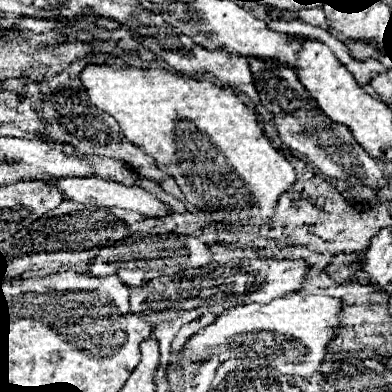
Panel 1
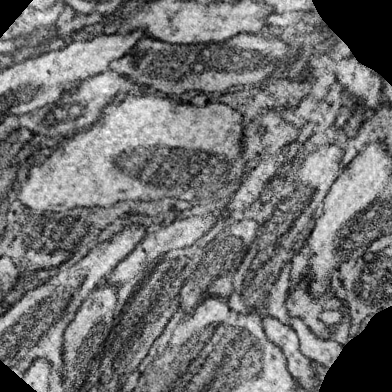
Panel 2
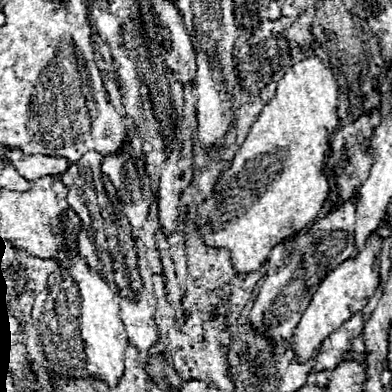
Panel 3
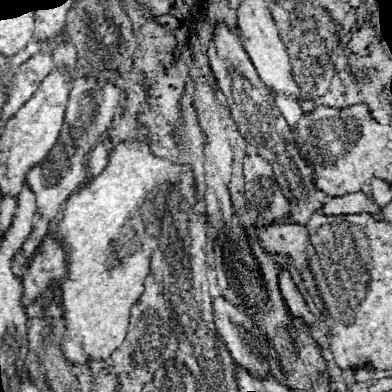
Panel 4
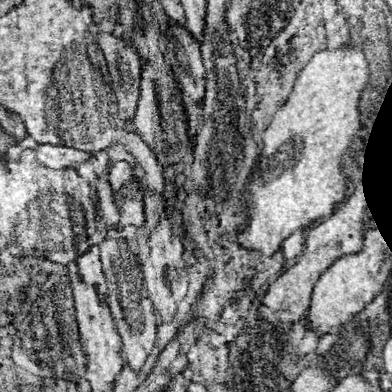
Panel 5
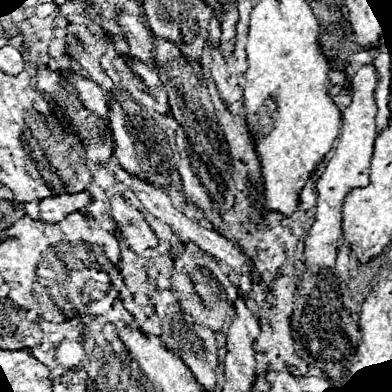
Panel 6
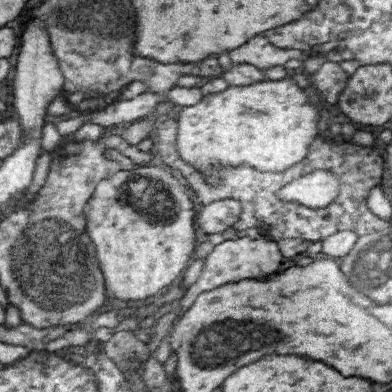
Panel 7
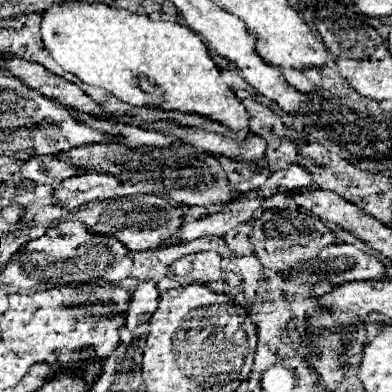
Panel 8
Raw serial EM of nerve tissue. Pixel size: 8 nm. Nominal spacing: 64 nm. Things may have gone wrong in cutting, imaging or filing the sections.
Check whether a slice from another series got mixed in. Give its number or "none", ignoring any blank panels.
7

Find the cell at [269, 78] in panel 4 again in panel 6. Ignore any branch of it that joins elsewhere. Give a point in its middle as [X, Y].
[179, 391]

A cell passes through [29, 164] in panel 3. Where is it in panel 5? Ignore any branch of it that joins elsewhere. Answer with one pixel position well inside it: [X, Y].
[54, 157]

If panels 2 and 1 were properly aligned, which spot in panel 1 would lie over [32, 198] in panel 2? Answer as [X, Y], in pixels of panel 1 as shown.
[87, 73]

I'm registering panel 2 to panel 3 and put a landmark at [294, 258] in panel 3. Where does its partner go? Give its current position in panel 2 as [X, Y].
[178, 82]

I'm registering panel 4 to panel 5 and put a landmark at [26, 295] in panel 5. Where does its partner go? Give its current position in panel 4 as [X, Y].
[340, 63]

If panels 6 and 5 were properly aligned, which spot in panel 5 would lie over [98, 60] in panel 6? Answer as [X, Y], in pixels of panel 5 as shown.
[158, 33]

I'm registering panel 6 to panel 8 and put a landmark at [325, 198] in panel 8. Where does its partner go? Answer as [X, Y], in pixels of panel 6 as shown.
[253, 312]

